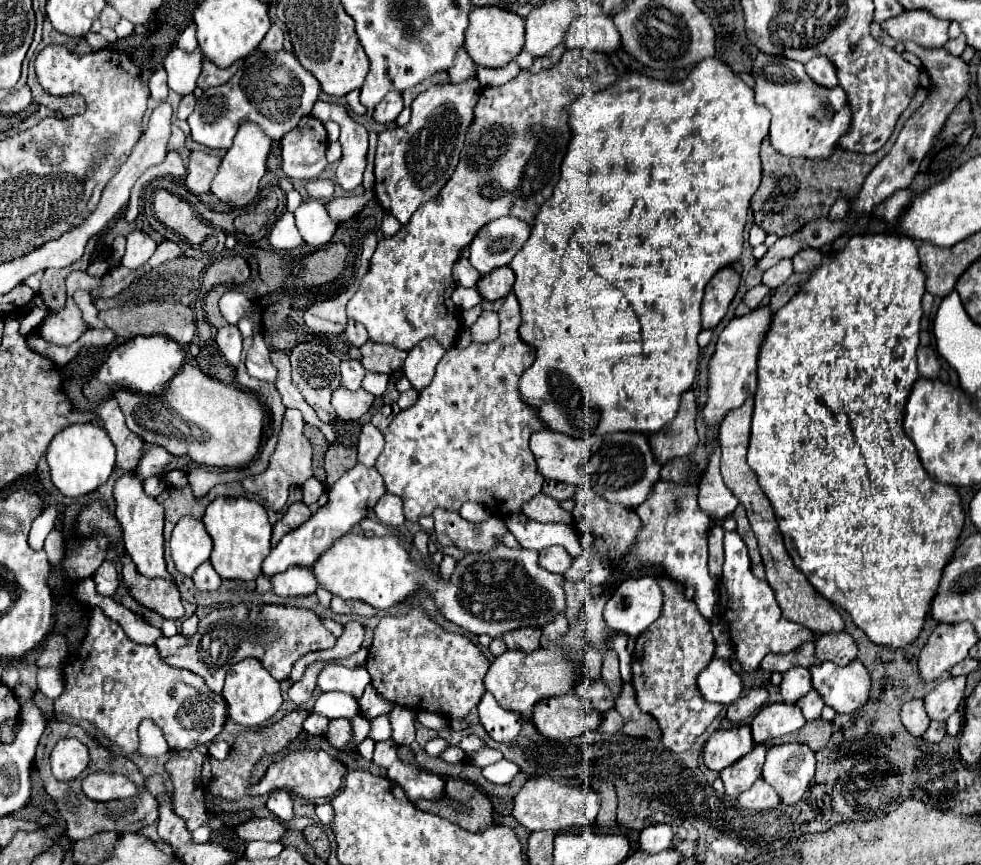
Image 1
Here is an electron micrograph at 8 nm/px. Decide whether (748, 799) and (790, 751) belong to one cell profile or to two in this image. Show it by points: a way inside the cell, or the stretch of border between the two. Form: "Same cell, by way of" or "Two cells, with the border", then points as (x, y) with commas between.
Two cells, with the border (762, 777), (765, 779), (765, 782), (767, 782), (767, 784), (770, 784), (777, 791), (777, 794), (779, 794), (780, 796), (780, 801)

